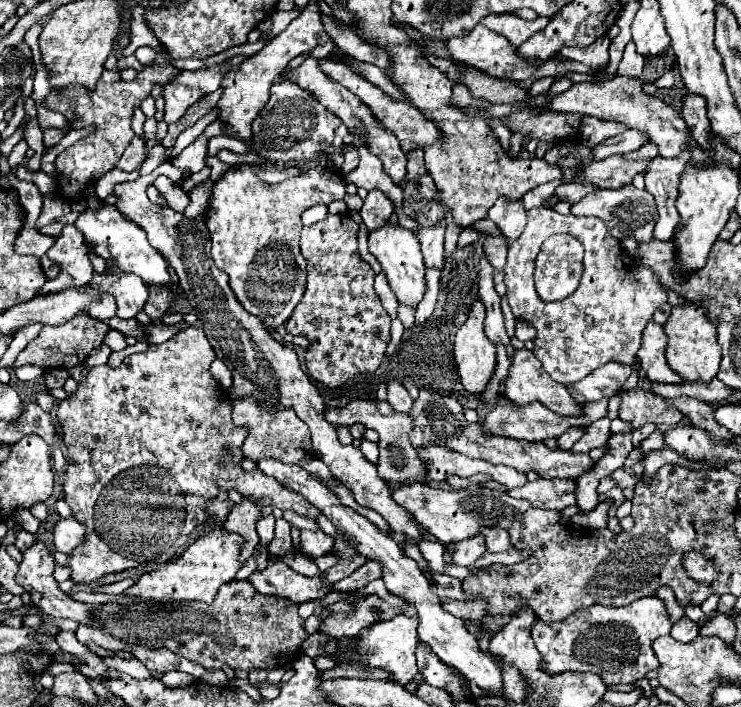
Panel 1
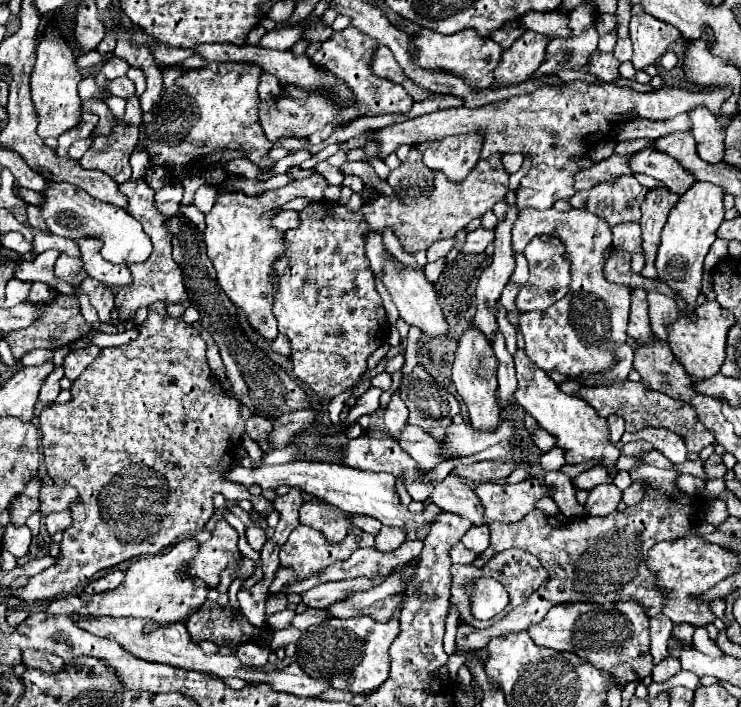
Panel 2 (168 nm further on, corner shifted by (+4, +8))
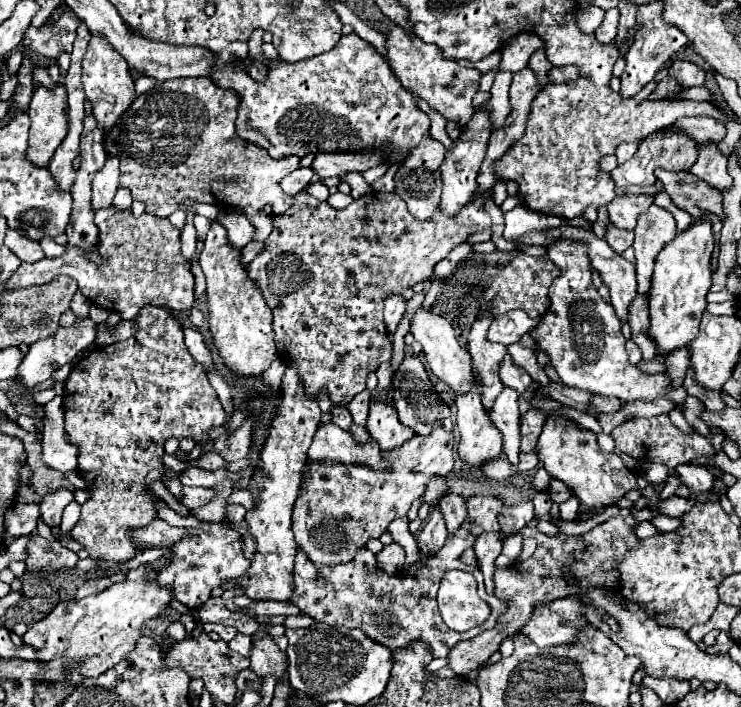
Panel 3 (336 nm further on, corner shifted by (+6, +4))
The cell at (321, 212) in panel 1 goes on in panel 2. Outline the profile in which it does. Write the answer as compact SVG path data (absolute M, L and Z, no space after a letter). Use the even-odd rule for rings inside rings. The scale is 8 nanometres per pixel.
M282 210L280 214L276 214L274 218L274 226L280 230L280 232L286 232L290 228L298 228L300 226L300 216L298 212L294 210Z

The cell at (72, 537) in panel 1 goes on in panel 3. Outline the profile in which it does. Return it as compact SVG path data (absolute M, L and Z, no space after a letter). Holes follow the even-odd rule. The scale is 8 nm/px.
M60 488L56 490L54 494L46 496L42 500L42 506L40 506L40 512L42 512L42 522L48 524L50 528L56 528L60 526L60 520L62 520L62 510L74 500L74 494L66 488Z

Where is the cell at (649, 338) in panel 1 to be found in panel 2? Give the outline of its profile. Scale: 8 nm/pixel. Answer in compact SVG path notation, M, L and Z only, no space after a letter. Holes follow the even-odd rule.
M632 288L628 336L632 336L638 344L650 344L654 340L654 332L650 328L650 318L648 318L648 302L646 302L644 288Z

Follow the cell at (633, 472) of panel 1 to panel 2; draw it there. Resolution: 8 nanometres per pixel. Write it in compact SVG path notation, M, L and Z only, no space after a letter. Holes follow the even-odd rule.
M592 466L590 470L584 470L580 476L576 476L572 480L572 484L574 484L574 488L580 488L580 490L592 490L598 484L612 482L614 476L616 476L614 470L608 470L604 466Z

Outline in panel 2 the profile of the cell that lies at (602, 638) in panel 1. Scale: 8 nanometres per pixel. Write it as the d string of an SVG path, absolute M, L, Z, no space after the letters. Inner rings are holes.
M566 602L552 606L542 622L528 628L530 638L536 646L552 650L576 652L598 670L610 672L618 684L642 680L652 674L650 654L650 618L638 602L614 602L614 604L592 604L592 602Z

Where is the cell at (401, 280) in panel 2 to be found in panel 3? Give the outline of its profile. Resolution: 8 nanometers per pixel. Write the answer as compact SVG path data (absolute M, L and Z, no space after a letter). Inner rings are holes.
M420 306L414 312L412 320L410 320L410 332L422 344L424 356L426 356L426 362L428 362L428 368L438 378L442 378L446 384L450 384L452 392L458 394L458 392L470 390L470 382L472 382L472 358L468 354L468 350L464 350L458 344L458 340L454 336L454 328L448 324L448 320L444 320L438 314L434 314L430 308Z

